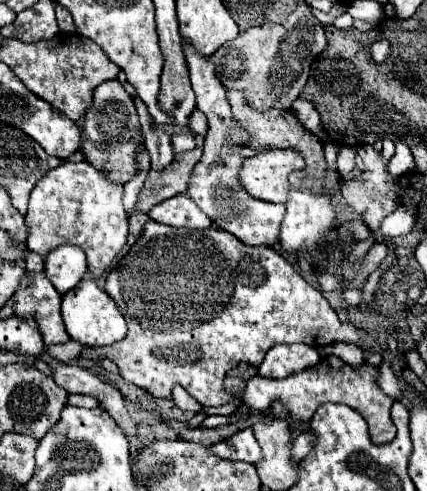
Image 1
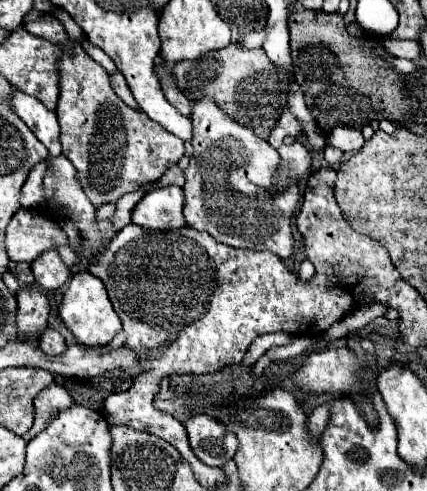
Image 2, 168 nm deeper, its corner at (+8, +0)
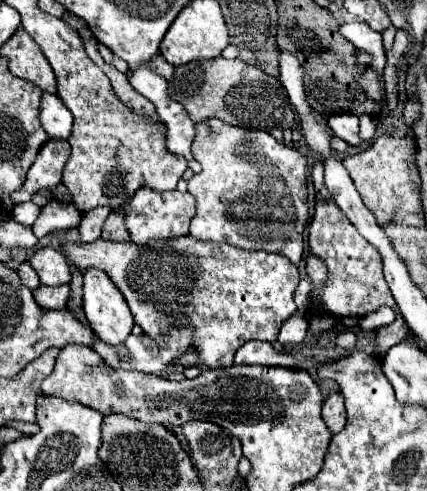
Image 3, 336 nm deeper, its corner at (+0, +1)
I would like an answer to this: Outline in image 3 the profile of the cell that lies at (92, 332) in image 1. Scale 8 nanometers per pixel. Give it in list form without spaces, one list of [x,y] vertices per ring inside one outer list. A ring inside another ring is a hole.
[[[88,268],[88,270],[84,270],[82,308],[84,308],[86,320],[90,322],[92,332],[94,332],[100,340],[104,340],[106,344],[116,346],[116,344],[124,342],[124,340],[130,336],[132,326],[134,326],[130,308],[128,308],[124,296],[120,294],[120,290],[116,288],[116,284],[110,280],[110,276],[104,274],[104,272],[98,270],[98,268]]]

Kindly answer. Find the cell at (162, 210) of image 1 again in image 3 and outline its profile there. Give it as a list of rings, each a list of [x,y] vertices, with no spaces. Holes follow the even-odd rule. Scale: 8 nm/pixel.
[[[140,188],[128,202],[122,204],[126,214],[126,228],[134,244],[146,244],[154,238],[174,238],[188,234],[188,226],[192,216],[196,214],[194,196],[190,192],[170,190],[170,192],[152,192],[148,188]]]

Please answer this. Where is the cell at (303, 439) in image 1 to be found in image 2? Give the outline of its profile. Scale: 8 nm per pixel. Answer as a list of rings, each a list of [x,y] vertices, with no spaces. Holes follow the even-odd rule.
[[[324,403],[324,405],[316,407],[316,409],[312,411],[310,419],[308,419],[308,429],[310,429],[310,433],[322,435],[322,431],[324,431],[326,425],[328,425],[328,419],[330,419],[330,405]]]

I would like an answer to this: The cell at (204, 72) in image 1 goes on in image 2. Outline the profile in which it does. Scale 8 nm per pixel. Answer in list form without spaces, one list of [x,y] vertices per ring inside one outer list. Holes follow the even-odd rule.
[[[200,99],[192,105],[190,119],[194,127],[194,153],[184,171],[184,219],[188,227],[206,231],[218,243],[230,247],[272,251],[280,259],[288,259],[294,247],[290,219],[298,205],[300,191],[294,179],[286,183],[282,193],[276,191],[278,169],[282,167],[278,151],[252,133],[252,129],[228,119],[228,115],[208,99]]]

